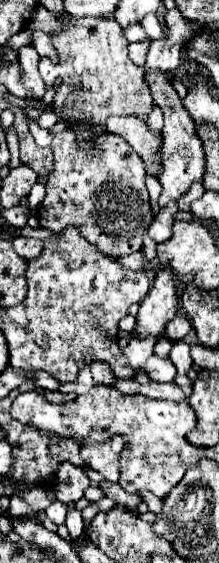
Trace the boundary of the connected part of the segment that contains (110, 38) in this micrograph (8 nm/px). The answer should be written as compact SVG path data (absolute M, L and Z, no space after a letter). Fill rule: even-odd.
M62 17L60 21L70 21L70 27L52 35L52 43L60 57L58 75L62 77L62 89L54 97L52 111L58 115L58 121L74 129L78 147L92 147L92 139L106 133L104 125L94 125L92 121L106 121L112 115L146 121L154 109L152 95L144 81L144 69L128 59L128 41L122 35L122 27L114 19ZM58 101L66 101L66 105Z

